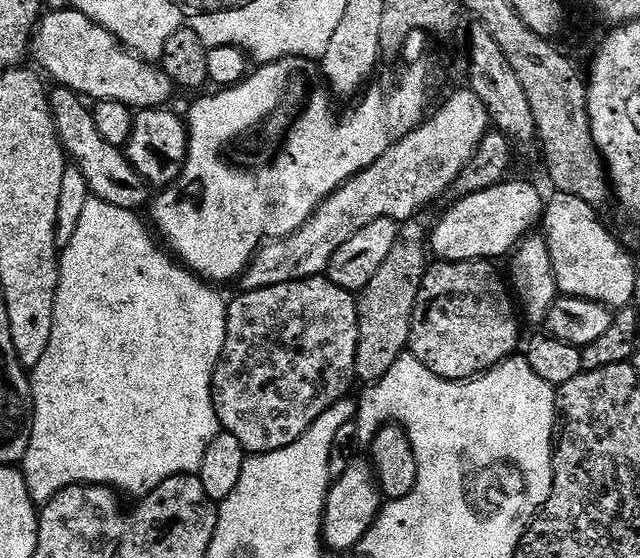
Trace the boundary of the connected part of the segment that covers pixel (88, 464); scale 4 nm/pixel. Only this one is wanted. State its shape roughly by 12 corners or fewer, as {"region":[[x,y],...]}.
{"region":[[131,208],[63,245],[22,461],[149,496],[221,431],[228,305]]}

